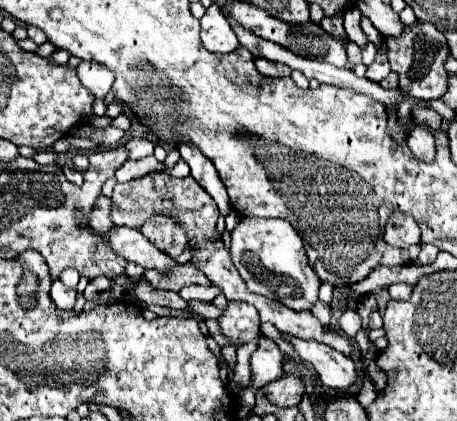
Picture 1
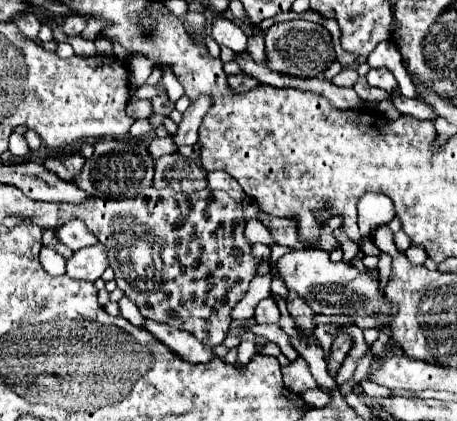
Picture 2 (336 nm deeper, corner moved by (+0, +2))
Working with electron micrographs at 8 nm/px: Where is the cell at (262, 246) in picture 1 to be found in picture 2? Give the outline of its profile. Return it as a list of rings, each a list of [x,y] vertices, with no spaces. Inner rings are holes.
[[[298,248],[290,250],[276,260],[276,272],[284,280],[286,288],[296,292],[308,302],[308,306],[318,314],[356,314],[368,316],[374,312],[390,314],[394,308],[378,294],[378,282],[368,274],[360,274],[354,266],[344,262],[330,262],[328,252],[318,248]]]

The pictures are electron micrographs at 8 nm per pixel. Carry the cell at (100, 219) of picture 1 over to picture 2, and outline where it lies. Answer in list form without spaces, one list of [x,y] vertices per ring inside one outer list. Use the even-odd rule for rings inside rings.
[[[76,152],[76,154],[64,154],[64,158],[52,158],[50,156],[50,158],[46,158],[44,166],[48,170],[56,172],[58,178],[72,182],[72,180],[76,180],[76,174],[82,172],[84,162],[86,162],[84,156],[80,152]]]

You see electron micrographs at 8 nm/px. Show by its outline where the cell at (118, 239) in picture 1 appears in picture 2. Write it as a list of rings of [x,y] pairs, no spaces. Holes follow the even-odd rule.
[[[72,218],[68,224],[58,228],[56,236],[62,244],[66,244],[72,250],[80,250],[80,248],[98,244],[98,238],[88,230],[88,226],[80,218]]]

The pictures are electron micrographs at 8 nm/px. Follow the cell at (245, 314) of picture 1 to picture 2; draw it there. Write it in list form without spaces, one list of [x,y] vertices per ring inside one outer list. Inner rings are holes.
[[[264,298],[258,302],[254,310],[254,320],[256,324],[274,324],[280,320],[280,310],[272,298]]]

